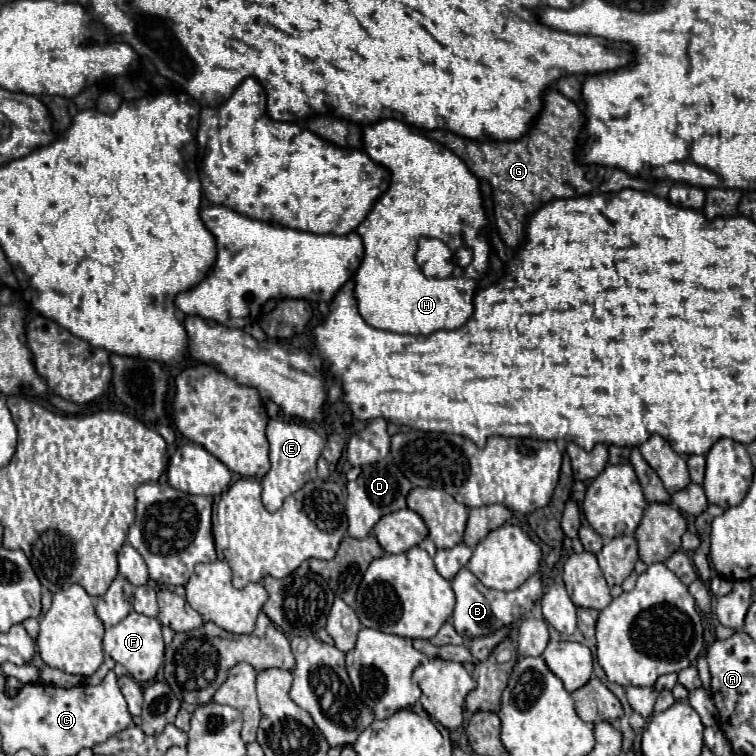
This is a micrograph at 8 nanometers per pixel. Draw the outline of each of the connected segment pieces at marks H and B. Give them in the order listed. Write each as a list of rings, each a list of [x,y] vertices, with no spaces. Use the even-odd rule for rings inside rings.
[[[380,120],[376,124],[368,124],[364,126],[364,150],[366,154],[376,162],[380,164],[382,168],[388,170],[390,174],[390,186],[388,190],[378,198],[378,202],[374,204],[374,208],[370,210],[370,214],[366,216],[366,220],[356,228],[356,232],[360,234],[362,242],[364,242],[364,258],[354,274],[354,298],[356,298],[356,304],[358,304],[358,312],[360,316],[364,318],[364,322],[368,322],[372,328],[380,328],[380,330],[390,330],[390,332],[398,332],[398,334],[432,334],[432,332],[438,332],[438,330],[456,330],[460,326],[464,326],[464,322],[472,316],[474,312],[474,294],[478,292],[480,288],[480,276],[488,272],[490,268],[490,240],[488,240],[488,234],[484,232],[484,204],[482,204],[482,192],[480,192],[480,182],[478,178],[468,170],[468,166],[464,164],[462,158],[458,158],[452,150],[448,150],[446,146],[430,140],[428,136],[420,134],[420,132],[414,132],[410,126],[406,126],[404,122],[400,120]],[[426,236],[426,238],[440,238],[442,242],[448,244],[448,248],[452,252],[456,252],[456,248],[460,246],[468,246],[472,250],[472,262],[464,268],[464,274],[458,276],[458,278],[426,278],[422,274],[422,270],[418,268],[418,264],[414,262],[414,256],[416,256],[416,250],[418,250],[418,240]]]
[[[468,568],[460,570],[460,574],[456,574],[456,578],[452,580],[452,590],[456,594],[456,608],[452,614],[452,624],[454,624],[456,632],[464,638],[488,636],[504,626],[518,622],[536,606],[536,602],[542,600],[542,594],[544,594],[540,572],[532,574],[520,588],[516,588],[512,592],[498,592],[498,590],[490,590],[490,588],[482,586],[480,580]]]

